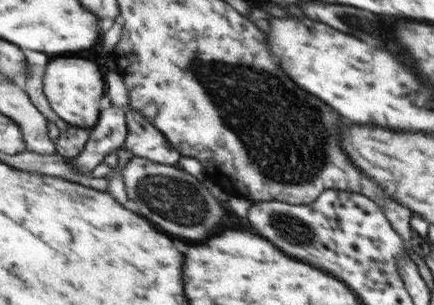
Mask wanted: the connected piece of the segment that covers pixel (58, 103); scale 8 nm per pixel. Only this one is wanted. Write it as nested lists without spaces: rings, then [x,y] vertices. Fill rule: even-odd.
[[[60,58],[48,66],[46,94],[54,110],[72,124],[92,130],[102,118],[102,100],[106,94],[106,80],[100,66],[84,58]]]

